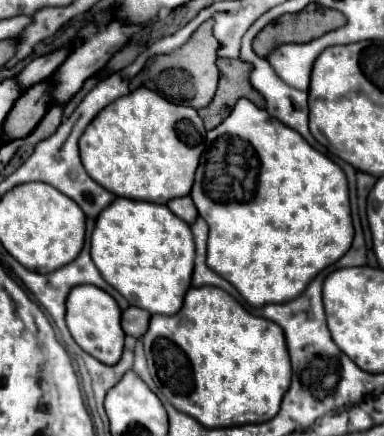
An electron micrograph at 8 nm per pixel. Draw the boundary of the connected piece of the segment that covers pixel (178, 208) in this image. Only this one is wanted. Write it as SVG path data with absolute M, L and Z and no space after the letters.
M180 197L180 199L172 199L168 201L170 211L174 211L180 219L184 219L186 223L194 223L198 217L198 209L194 205L194 201L190 197Z

